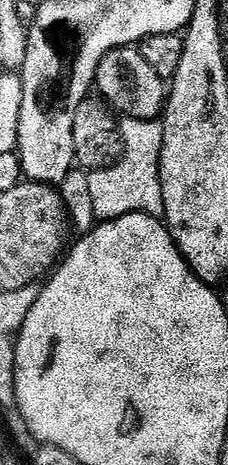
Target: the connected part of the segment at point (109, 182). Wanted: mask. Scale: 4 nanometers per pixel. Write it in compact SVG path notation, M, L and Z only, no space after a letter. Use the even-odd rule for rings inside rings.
M160 120L119 121L121 136L124 139L124 154L120 161L110 169L89 172L88 200L97 221L117 220L126 214L146 214L157 218L164 215L162 186L160 185L160 155L164 126Z

